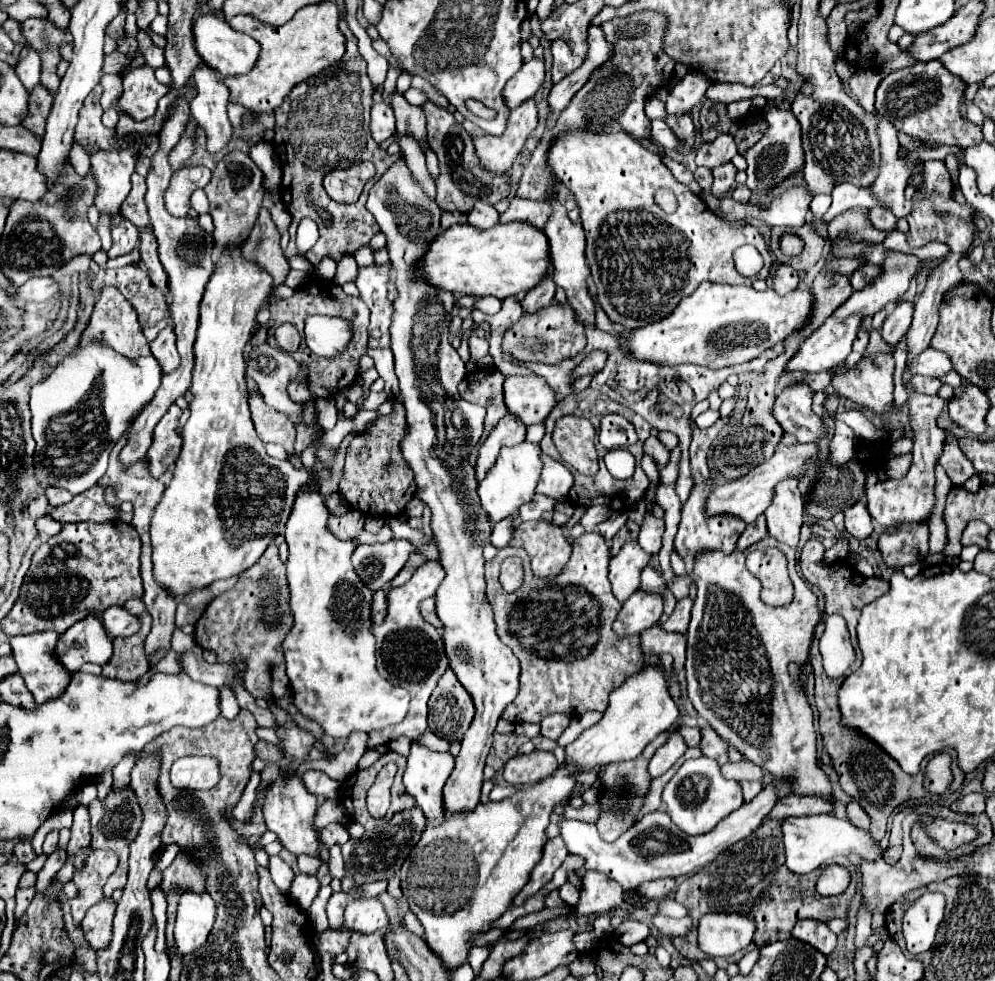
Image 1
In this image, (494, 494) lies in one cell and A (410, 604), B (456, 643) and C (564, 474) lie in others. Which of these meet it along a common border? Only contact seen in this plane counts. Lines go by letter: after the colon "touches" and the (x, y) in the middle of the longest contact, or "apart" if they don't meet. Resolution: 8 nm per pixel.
A: apart
B: touches (481, 505)
C: touches (539, 473)

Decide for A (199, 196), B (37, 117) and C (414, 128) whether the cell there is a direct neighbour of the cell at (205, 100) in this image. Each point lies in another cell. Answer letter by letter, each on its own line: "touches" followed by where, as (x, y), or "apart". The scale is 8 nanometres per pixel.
A: apart
B: apart
C: apart

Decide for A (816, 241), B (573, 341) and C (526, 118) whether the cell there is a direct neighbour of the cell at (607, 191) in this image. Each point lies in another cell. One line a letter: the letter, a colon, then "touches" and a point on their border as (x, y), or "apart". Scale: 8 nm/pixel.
A: touches (769, 251)
B: apart
C: apart

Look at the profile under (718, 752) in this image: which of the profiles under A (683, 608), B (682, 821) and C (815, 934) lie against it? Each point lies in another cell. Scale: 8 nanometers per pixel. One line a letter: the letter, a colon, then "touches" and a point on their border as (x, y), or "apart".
A: apart
B: touches (712, 759)
C: apart

